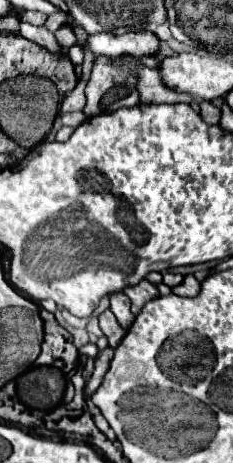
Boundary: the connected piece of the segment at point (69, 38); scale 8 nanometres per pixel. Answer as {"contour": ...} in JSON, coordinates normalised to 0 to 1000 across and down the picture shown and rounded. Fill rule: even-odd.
{"contour":[[[266,56],[258,65],[240,65],[240,69],[232,69],[232,78],[240,78],[240,86],[249,86],[249,95],[258,95],[258,99],[266,99],[275,108],[292,108],[300,99],[318,99],[318,95],[335,91],[300,56]]]}

